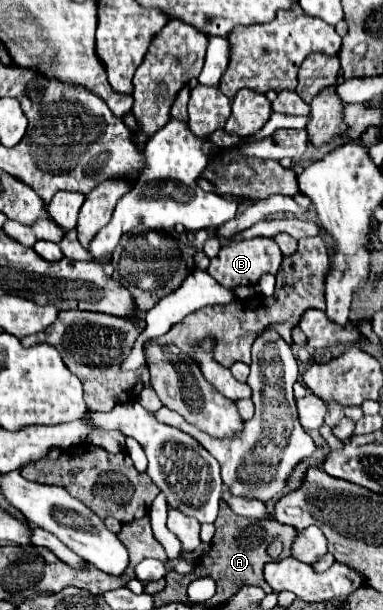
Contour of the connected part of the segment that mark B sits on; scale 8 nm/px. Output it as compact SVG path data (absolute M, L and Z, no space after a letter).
M256 237L256 239L250 239L250 241L230 243L230 245L222 247L220 253L214 259L210 259L210 265L208 265L206 271L226 289L236 289L240 285L254 287L264 273L276 275L280 265L282 265L282 259L284 259L284 255L282 255L282 251L280 251L280 247L276 245L274 239Z

